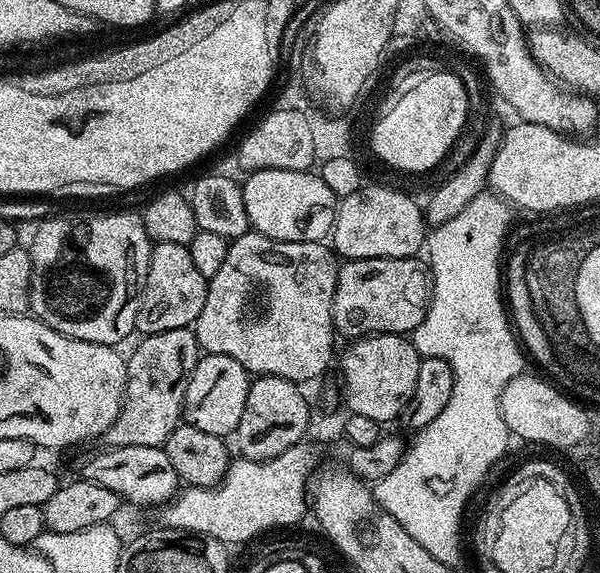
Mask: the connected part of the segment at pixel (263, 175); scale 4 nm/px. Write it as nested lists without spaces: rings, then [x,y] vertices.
[[[254,170],[243,179],[246,216],[255,233],[279,242],[324,242],[336,220],[338,199],[319,173],[306,170]]]

